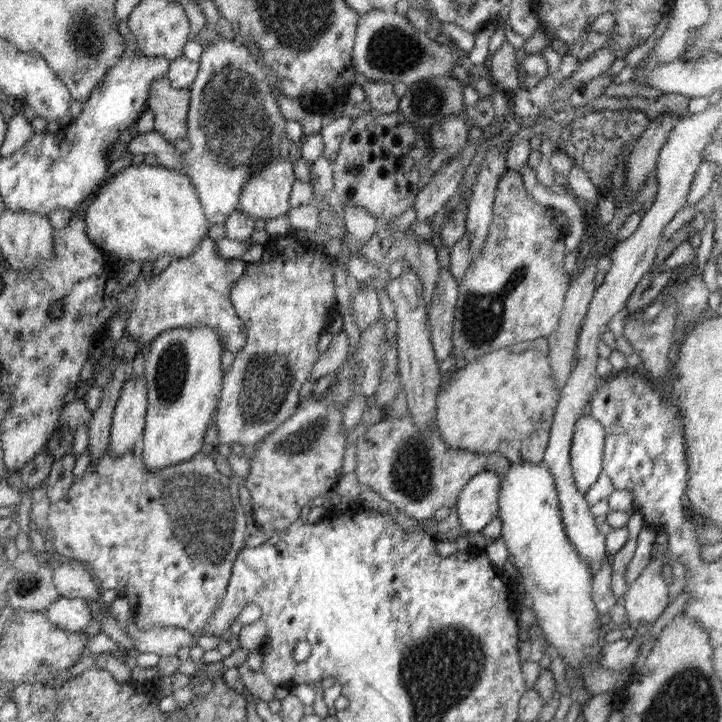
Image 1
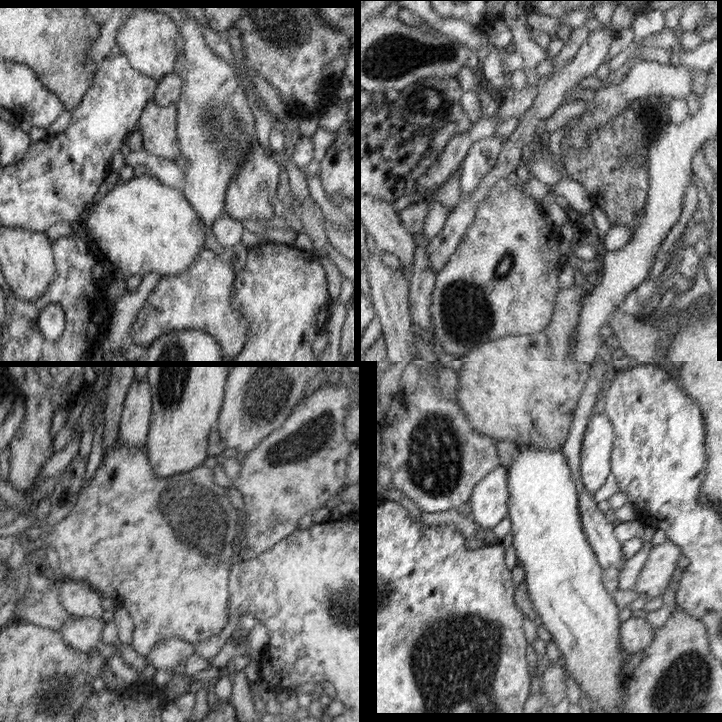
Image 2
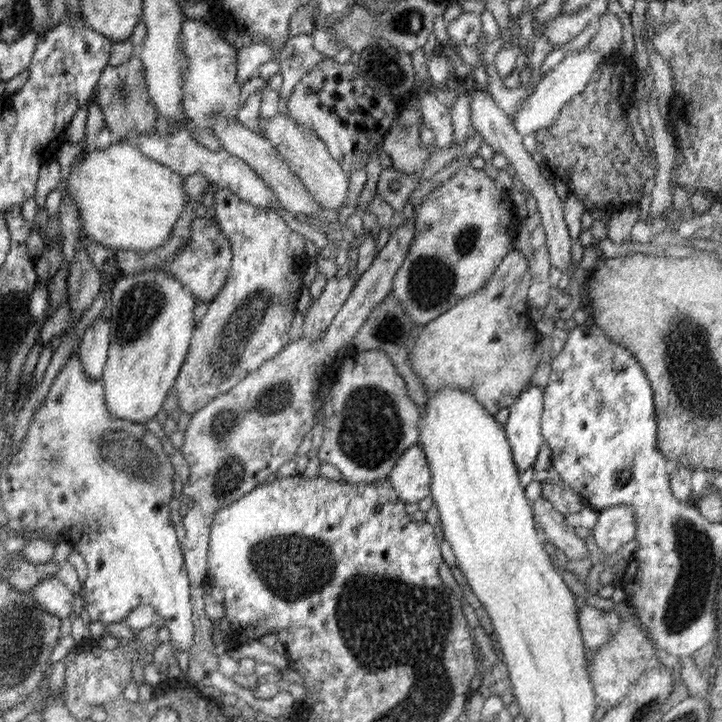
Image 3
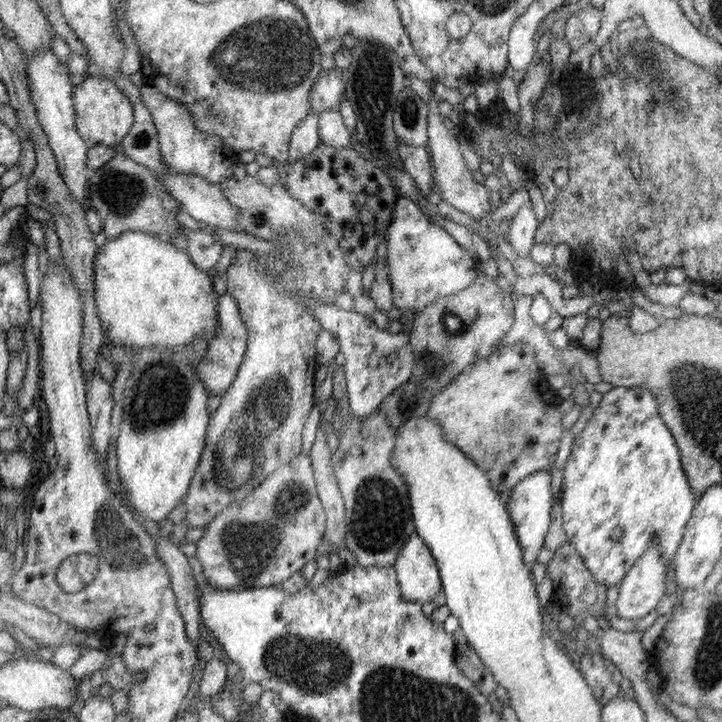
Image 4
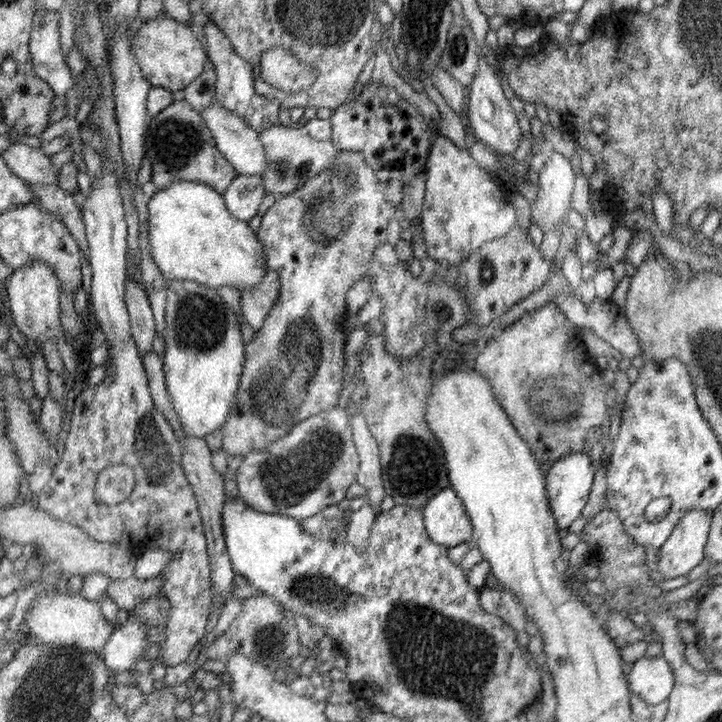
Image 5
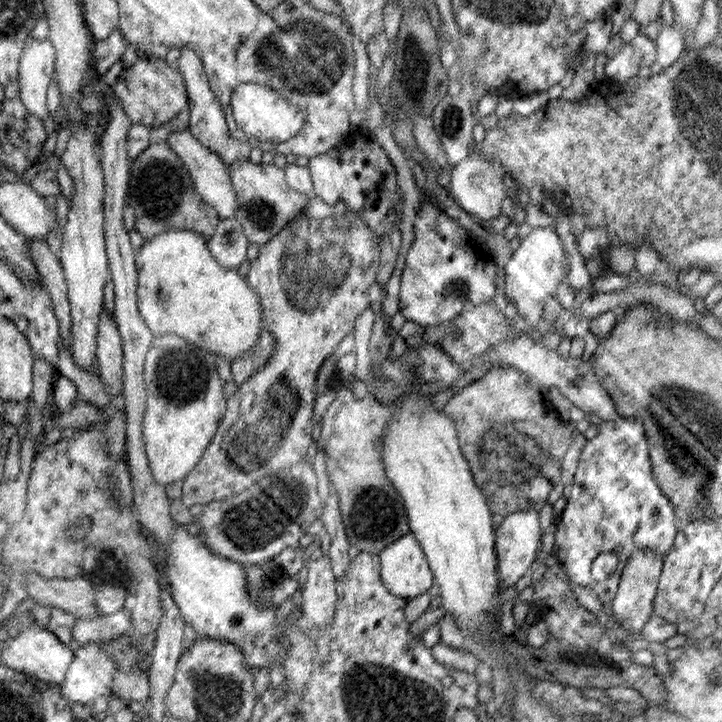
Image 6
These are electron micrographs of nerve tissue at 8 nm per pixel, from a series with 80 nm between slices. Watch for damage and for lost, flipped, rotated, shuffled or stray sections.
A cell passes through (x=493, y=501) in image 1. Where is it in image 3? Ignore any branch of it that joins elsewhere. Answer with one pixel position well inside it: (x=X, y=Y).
(x=411, y=477)

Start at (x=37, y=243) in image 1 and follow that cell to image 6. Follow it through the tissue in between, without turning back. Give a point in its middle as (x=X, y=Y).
(x=6, y=361)

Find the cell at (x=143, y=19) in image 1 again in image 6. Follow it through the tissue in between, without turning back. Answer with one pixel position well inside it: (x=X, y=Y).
(x=151, y=92)

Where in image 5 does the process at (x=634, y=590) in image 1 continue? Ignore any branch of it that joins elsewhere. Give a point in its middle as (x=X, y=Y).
(x=686, y=548)

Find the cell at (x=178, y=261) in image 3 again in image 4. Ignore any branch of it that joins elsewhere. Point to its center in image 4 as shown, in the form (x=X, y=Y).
(x=226, y=354)

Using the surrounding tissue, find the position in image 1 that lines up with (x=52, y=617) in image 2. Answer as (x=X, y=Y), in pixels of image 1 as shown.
(x=51, y=603)

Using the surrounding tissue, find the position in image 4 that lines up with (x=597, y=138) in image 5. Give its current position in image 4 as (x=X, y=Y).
(x=558, y=194)

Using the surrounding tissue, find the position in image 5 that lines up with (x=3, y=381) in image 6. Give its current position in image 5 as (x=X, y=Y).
(x=35, y=330)

